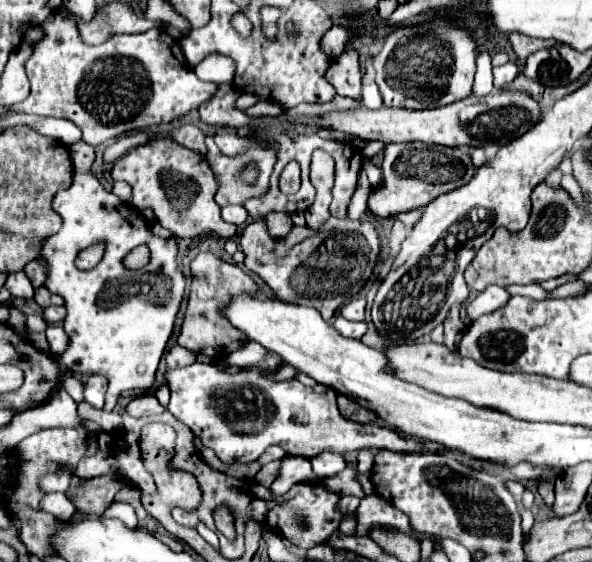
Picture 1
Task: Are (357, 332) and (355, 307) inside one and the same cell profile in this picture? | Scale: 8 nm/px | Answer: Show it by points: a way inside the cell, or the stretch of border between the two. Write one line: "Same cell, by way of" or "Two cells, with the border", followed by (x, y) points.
Two cells, with the border (338, 313), (342, 314), (342, 317), (345, 317), (347, 320), (359, 322), (362, 321)

